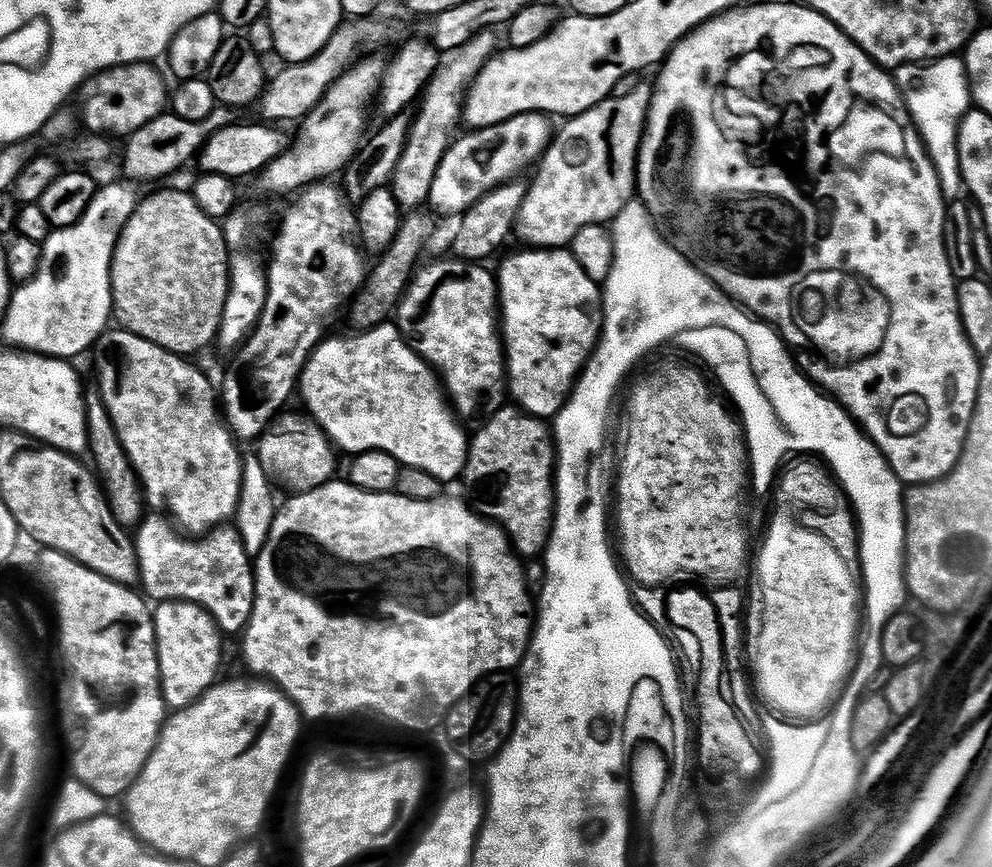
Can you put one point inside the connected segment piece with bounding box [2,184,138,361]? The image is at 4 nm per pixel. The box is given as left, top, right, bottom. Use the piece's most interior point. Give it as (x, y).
(63, 311)

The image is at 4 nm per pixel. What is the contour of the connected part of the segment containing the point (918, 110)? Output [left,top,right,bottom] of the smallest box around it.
[894,55,973,201]

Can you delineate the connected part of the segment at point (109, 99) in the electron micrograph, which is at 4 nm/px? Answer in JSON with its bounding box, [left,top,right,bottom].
[82,62,170,138]

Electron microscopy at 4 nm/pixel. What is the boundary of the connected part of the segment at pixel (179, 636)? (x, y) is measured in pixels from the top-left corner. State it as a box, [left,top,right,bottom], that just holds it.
[154,600,225,710]

